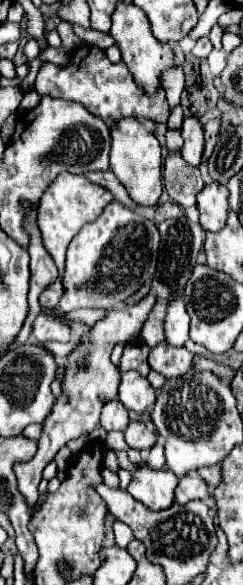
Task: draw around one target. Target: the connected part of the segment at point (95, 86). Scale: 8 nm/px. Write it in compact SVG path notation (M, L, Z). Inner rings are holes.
M82 45L78 51L74 51L66 67L42 63L34 89L38 91L38 95L50 95L50 97L60 97L60 99L82 103L92 115L102 117L106 125L112 125L114 121L124 119L124 117L146 117L158 123L166 123L170 115L170 107L162 91L158 91L154 97L146 95L134 83L124 61L112 63L102 49L92 47L92 45Z

